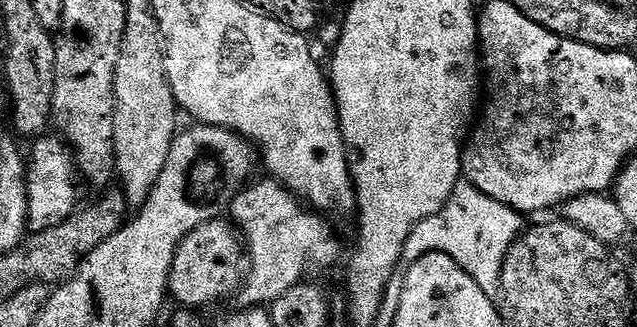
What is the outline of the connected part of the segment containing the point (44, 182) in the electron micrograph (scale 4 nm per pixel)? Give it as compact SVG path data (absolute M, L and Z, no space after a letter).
M56 135L48 136L34 143L38 144L34 146L33 153L28 153L25 169L26 208L29 216L27 224L34 233L44 232L46 228L54 228L56 224L68 220L78 207L77 184L73 181L75 165L71 153Z

